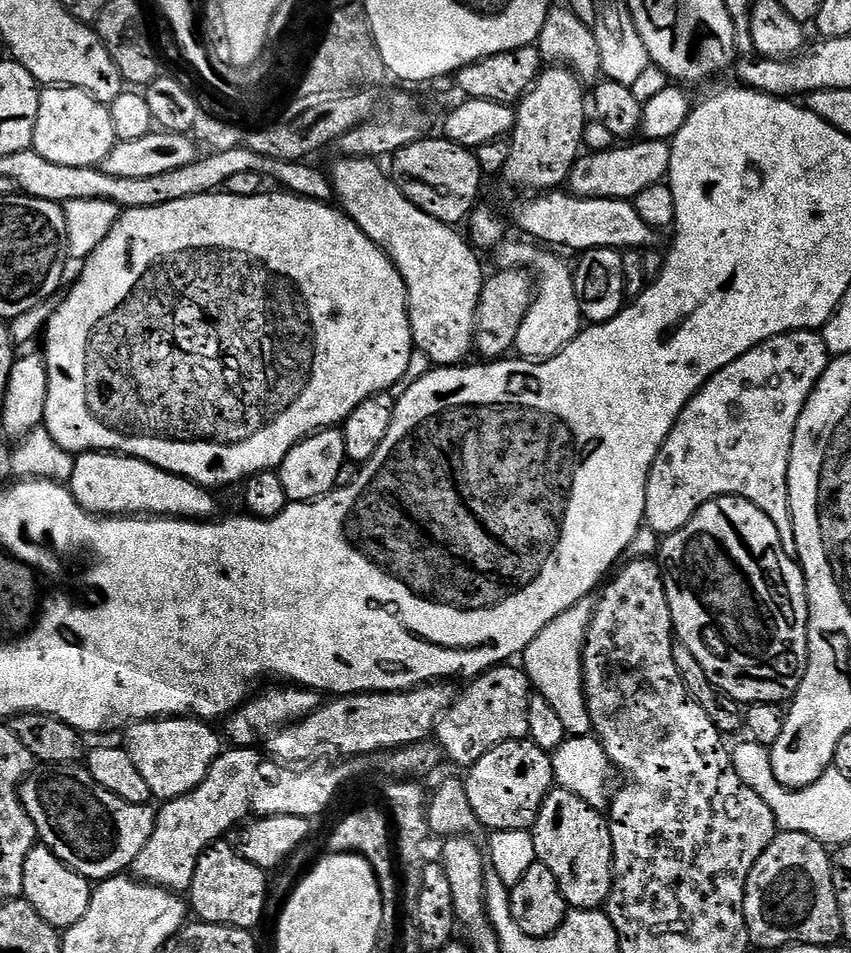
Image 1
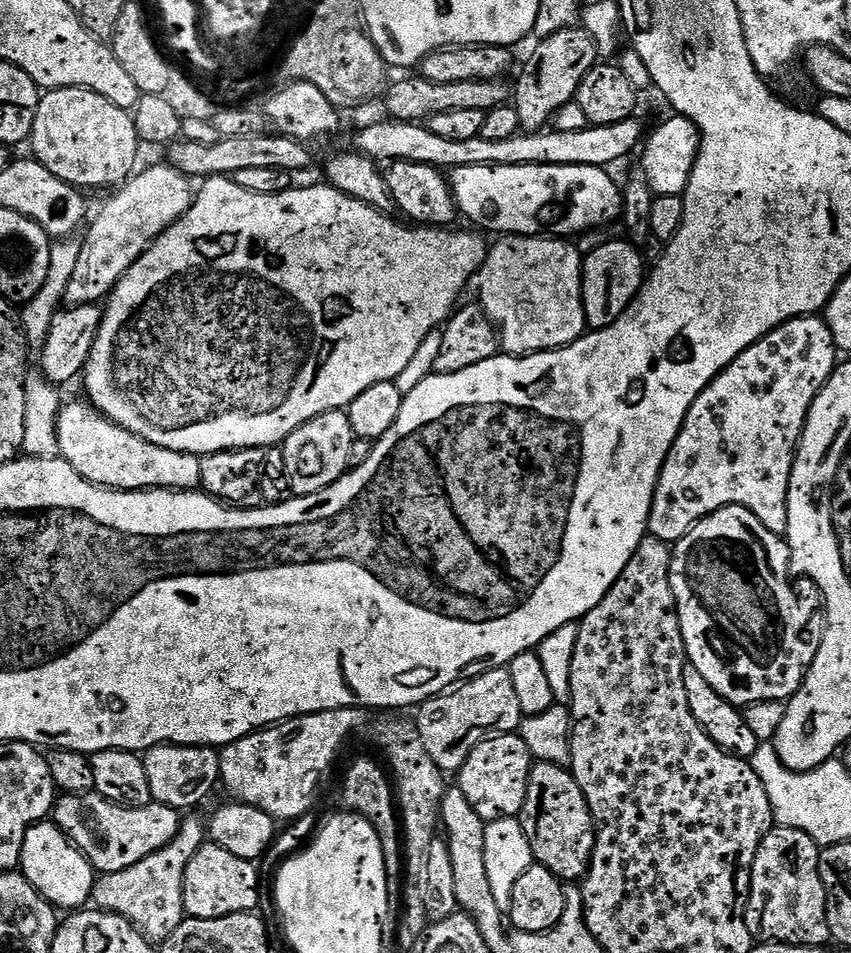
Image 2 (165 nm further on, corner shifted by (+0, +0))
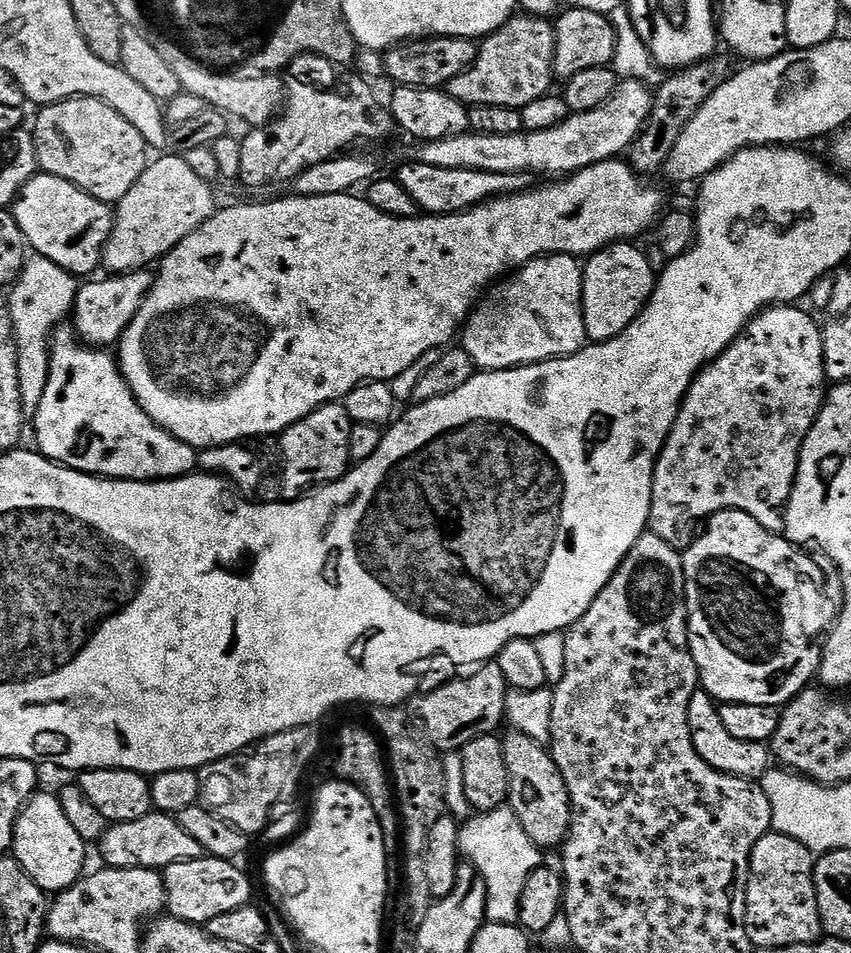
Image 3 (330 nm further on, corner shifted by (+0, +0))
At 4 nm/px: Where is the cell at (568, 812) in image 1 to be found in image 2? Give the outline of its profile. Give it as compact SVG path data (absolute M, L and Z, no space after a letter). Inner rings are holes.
M547 762L533 763L526 802L518 819L530 842L535 863L546 866L546 870L550 870L561 882L583 881L592 863L596 824L578 782L567 767Z

